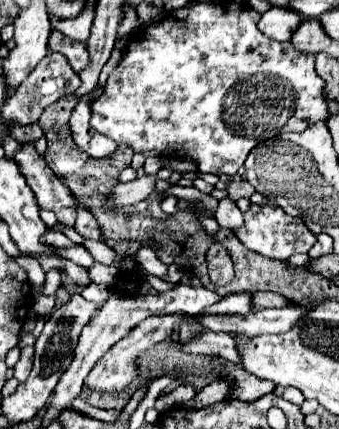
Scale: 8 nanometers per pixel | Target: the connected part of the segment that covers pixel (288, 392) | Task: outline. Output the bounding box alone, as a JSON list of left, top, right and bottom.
[275,387,305,405]

